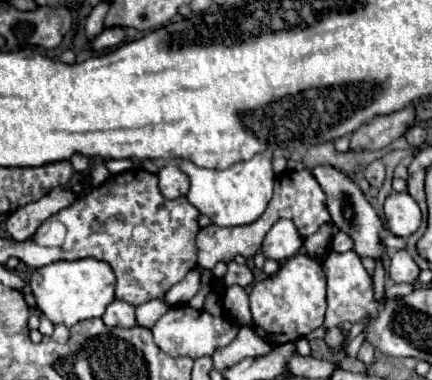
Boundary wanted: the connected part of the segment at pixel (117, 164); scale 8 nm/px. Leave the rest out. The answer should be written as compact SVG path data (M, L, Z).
M105 160L105 166L109 168L111 174L119 174L119 172L131 170L135 164L133 164L133 160Z

